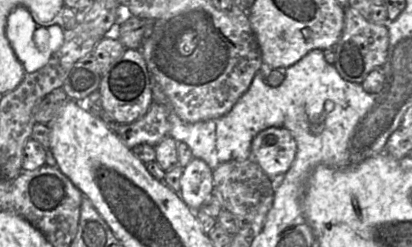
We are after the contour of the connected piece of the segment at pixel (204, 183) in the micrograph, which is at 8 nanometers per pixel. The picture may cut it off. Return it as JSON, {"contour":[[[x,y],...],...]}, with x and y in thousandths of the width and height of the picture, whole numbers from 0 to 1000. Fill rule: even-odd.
{"contour":[[[468,640],[444,680],[437,721],[437,798],[464,850],[476,854],[517,781],[517,688],[493,648]]]}

